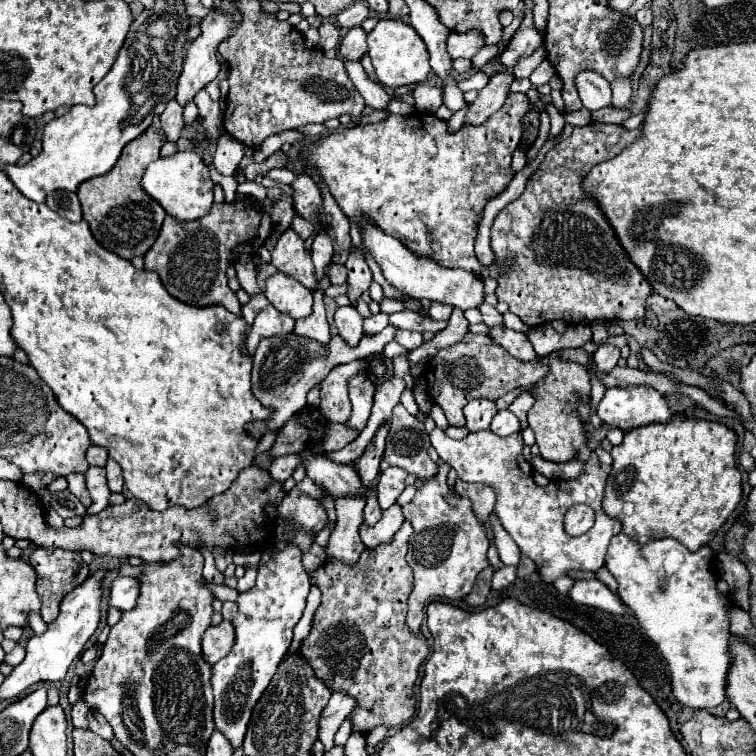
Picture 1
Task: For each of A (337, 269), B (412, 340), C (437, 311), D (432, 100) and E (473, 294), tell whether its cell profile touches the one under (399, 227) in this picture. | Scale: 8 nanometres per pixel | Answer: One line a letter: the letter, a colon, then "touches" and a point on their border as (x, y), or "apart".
A: apart
B: apart
C: apart
D: touches (424, 112)
E: touches (414, 252)

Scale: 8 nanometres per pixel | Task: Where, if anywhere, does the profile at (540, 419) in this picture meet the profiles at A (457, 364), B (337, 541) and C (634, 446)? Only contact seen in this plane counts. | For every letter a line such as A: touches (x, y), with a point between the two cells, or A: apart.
A: touches (545, 374)
B: apart
C: apart

